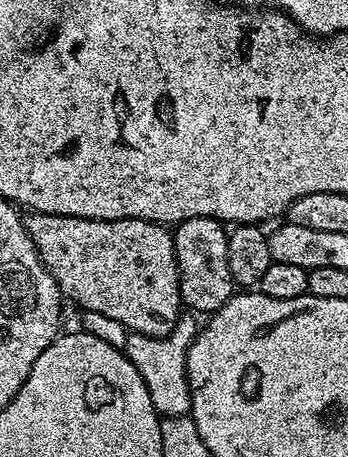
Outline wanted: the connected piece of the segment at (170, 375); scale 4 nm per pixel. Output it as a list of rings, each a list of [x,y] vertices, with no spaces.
[[[181,313],[180,319],[165,338],[151,338],[145,334],[129,333],[123,352],[138,368],[138,376],[146,380],[146,392],[150,392],[150,400],[156,413],[164,418],[182,417],[192,409],[190,404],[190,384],[186,376],[186,356],[190,344],[196,338],[198,322],[191,313]]]

